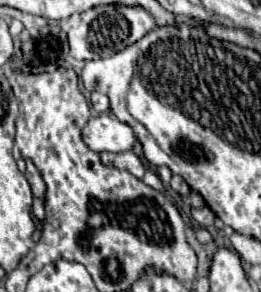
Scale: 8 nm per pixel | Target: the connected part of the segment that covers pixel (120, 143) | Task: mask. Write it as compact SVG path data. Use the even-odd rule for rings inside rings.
M113 114L91 116L81 130L83 142L93 152L125 152L137 142L133 130L119 122Z

